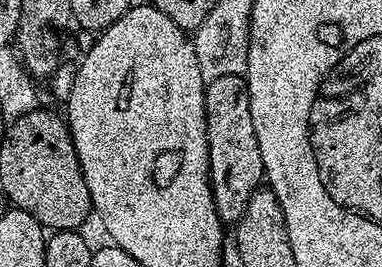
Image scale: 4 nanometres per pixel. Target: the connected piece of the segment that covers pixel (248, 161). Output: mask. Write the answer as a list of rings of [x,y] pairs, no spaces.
[[[242,75],[223,77],[206,84],[203,97],[213,202],[224,225],[234,226],[242,220],[249,198],[265,180],[261,146],[257,146],[257,130],[253,130],[253,114],[249,110],[249,86]]]

